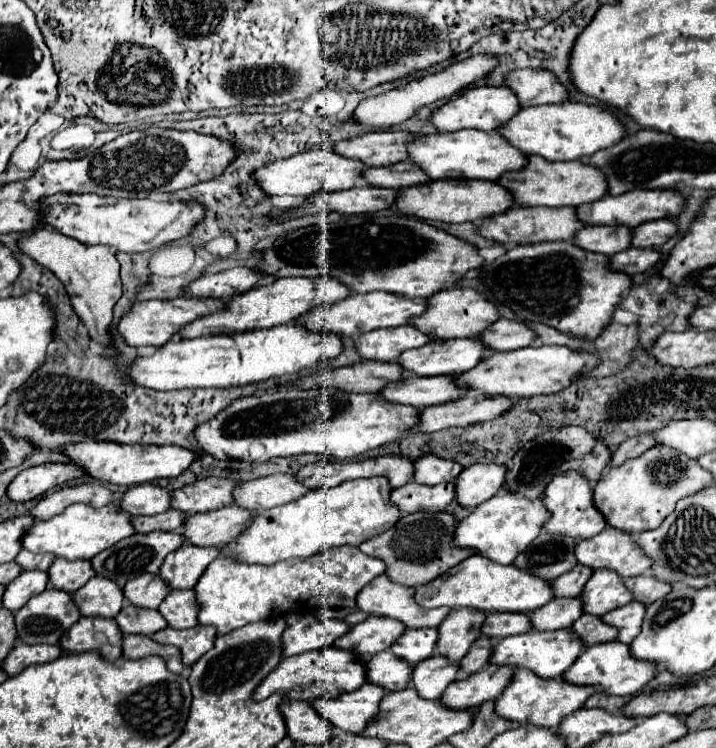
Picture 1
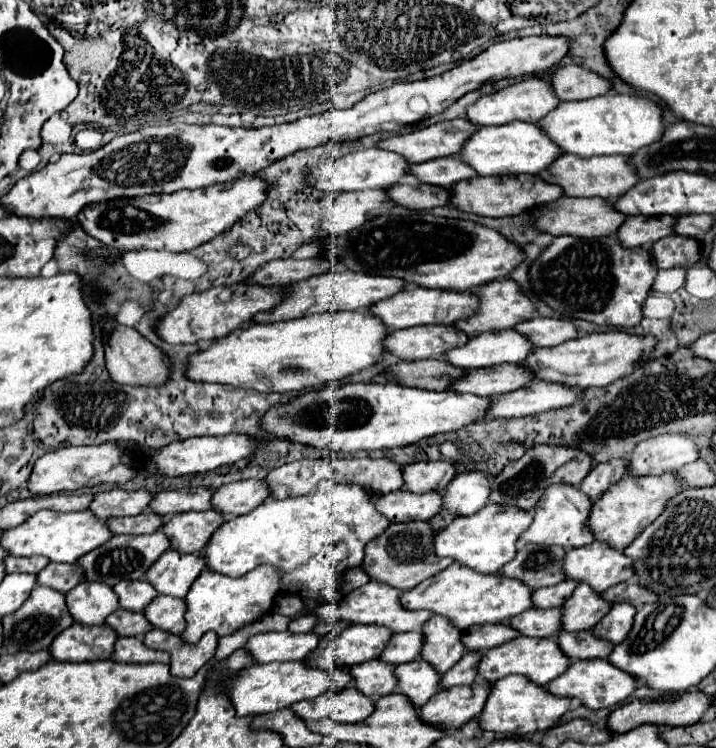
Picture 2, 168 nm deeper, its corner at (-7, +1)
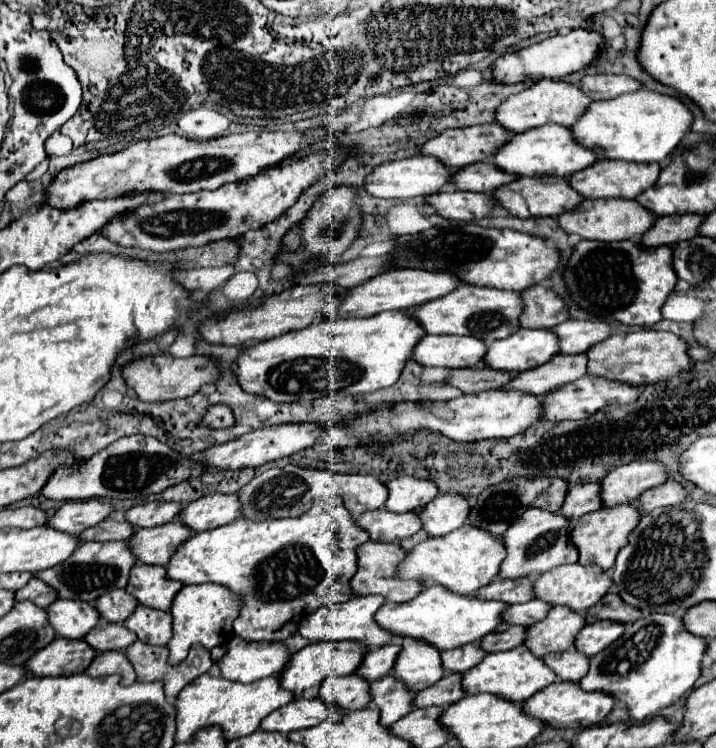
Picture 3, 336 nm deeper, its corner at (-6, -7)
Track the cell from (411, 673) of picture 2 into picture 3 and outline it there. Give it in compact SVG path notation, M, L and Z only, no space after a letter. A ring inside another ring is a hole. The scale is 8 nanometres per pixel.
M386 676L386 678L370 684L370 700L380 710L382 726L390 726L400 716L410 712L414 708L412 698L414 698L414 694L394 676Z

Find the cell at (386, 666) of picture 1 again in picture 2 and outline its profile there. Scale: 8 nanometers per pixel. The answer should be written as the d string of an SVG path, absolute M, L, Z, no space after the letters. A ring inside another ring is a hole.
M369 660L363 664L355 664L351 668L351 674L355 678L355 688L365 696L371 696L373 700L391 694L397 688L395 666L383 664L383 660Z

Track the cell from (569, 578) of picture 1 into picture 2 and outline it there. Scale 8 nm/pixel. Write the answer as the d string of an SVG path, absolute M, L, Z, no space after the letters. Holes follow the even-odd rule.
M563 580L561 584L539 588L533 592L533 604L535 608L555 608L563 606L563 600L571 596L571 592L579 586L579 580Z

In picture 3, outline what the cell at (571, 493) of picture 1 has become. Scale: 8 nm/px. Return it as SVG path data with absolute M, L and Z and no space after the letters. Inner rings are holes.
M528 508L522 516L518 516L518 520L500 538L508 556L500 566L498 578L516 580L516 578L524 578L524 576L528 576L528 578L540 576L556 566L578 562L578 550L570 542L570 530L572 530L572 524L558 512Z

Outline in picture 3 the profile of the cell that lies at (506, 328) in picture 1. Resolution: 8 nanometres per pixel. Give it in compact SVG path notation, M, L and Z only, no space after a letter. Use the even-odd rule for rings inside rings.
M568 320L556 326L554 332L560 336L560 354L578 354L606 340L612 326L606 320Z

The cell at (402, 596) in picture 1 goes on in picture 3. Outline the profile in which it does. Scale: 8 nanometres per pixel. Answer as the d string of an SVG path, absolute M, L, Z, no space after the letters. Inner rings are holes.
M352 596L344 604L334 604L334 606L322 606L320 610L312 612L300 622L298 632L308 638L310 642L342 642L342 640L356 640L362 642L366 648L380 648L384 644L396 642L396 638L382 630L374 622L376 610L382 606L382 596Z

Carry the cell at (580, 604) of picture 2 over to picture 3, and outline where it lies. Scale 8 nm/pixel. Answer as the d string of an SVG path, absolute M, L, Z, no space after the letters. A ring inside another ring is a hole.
M554 606L544 620L528 626L524 646L538 658L544 658L550 652L566 652L574 646L574 638L584 624L582 614Z

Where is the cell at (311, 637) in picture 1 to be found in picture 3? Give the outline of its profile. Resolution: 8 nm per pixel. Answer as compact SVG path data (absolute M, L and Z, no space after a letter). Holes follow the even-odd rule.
M234 636L226 654L216 662L220 676L236 682L254 682L272 674L280 674L290 652L282 642L248 642Z

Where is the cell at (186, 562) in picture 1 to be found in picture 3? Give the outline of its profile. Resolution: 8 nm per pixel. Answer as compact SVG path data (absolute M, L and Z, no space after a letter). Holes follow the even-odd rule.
M136 564L130 570L126 590L134 596L140 604L156 610L170 610L170 604L182 584L168 580L162 566L146 566Z

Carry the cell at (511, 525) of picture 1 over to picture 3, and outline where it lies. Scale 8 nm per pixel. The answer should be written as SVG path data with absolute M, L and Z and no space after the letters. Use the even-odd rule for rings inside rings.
M466 524L442 538L428 538L418 546L414 546L406 554L406 558L398 564L396 578L418 580L424 586L440 584L456 594L472 596L478 588L486 586L492 580L492 576L498 574L498 568L504 558L506 550L498 538L492 538L490 532Z

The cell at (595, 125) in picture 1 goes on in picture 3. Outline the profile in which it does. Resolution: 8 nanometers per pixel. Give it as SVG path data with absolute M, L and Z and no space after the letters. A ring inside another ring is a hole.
M640 88L610 100L592 102L586 114L570 128L580 144L602 152L610 160L628 162L662 162L680 144L682 136L690 132L692 112L678 96L658 94Z

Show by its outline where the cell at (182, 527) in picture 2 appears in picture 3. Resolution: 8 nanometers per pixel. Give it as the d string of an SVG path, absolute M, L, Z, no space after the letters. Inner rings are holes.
M178 520L154 526L154 528L140 528L130 536L128 548L132 556L136 556L136 562L152 564L152 566L164 566L168 564L174 550L192 536L192 532L180 524Z

